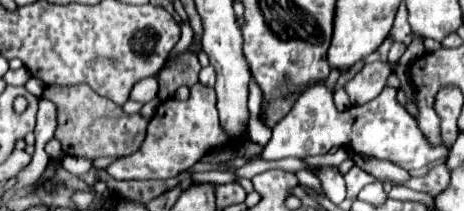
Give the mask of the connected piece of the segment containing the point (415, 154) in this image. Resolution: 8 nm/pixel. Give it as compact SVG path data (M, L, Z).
M317 85L305 92L293 106L293 110L273 128L269 144L263 148L265 160L279 160L287 156L307 158L315 154L327 154L335 144L379 160L389 160L403 170L417 170L443 156L443 150L431 148L417 128L413 116L399 106L395 88L383 88L383 92L365 106L351 106L339 112L334 105L332 92L324 85Z

